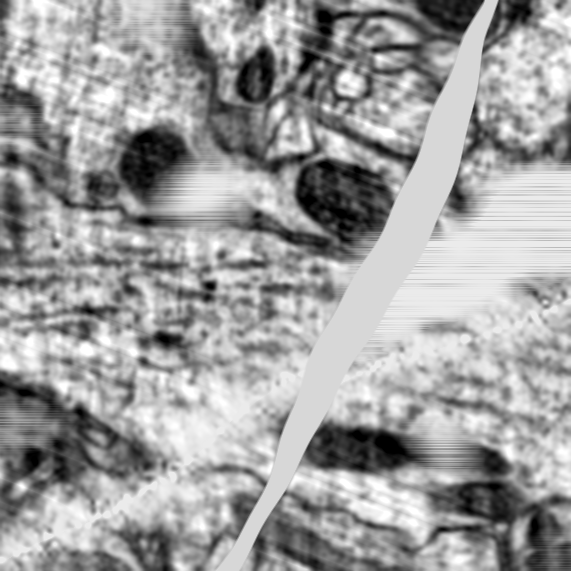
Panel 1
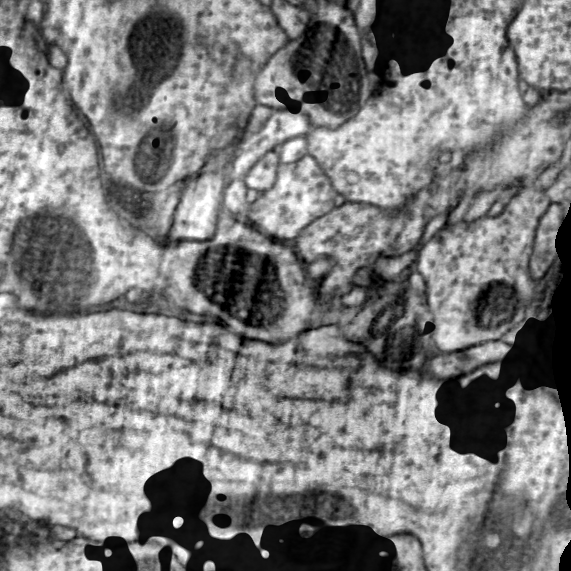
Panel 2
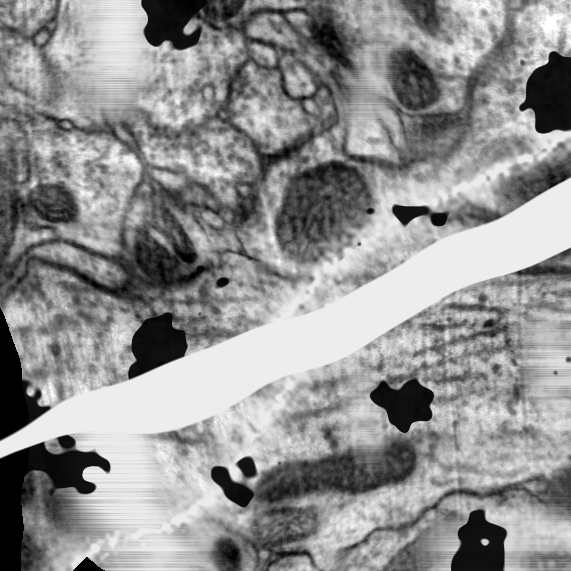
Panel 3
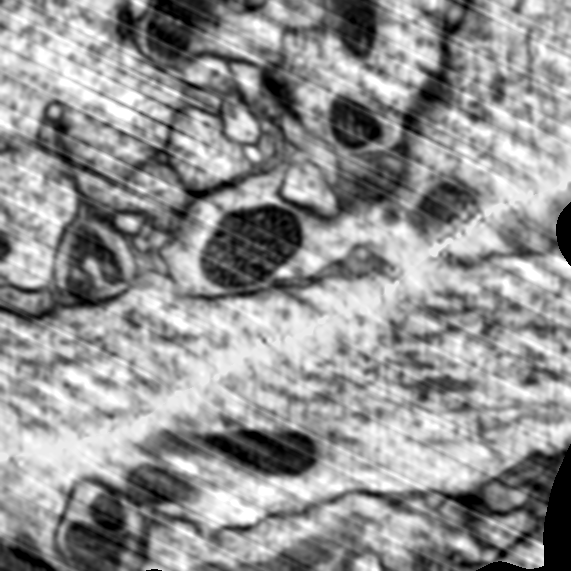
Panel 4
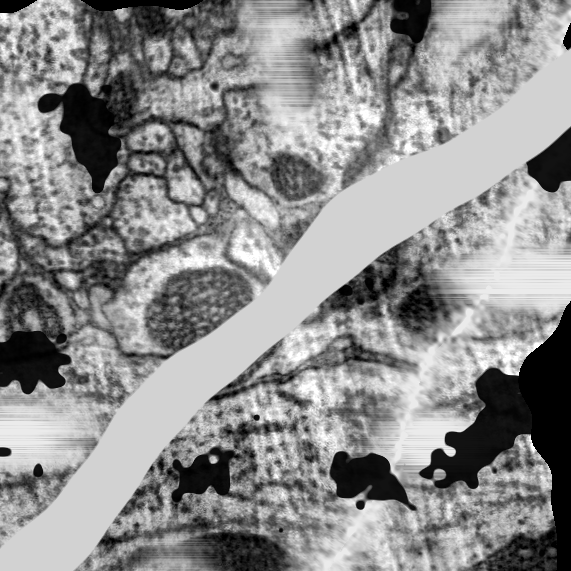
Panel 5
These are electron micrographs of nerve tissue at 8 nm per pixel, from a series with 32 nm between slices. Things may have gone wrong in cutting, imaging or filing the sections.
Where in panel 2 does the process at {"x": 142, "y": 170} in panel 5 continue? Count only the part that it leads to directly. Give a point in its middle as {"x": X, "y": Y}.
{"x": 289, "y": 152}

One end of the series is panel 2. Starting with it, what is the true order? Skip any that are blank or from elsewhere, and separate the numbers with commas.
2, 3, 1, 4, 5

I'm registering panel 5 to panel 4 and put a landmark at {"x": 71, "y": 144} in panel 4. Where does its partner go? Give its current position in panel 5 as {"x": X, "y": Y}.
{"x": 16, "y": 211}

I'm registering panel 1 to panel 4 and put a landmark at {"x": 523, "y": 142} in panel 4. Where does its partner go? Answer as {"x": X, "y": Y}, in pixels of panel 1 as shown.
{"x": 95, "y": 90}

